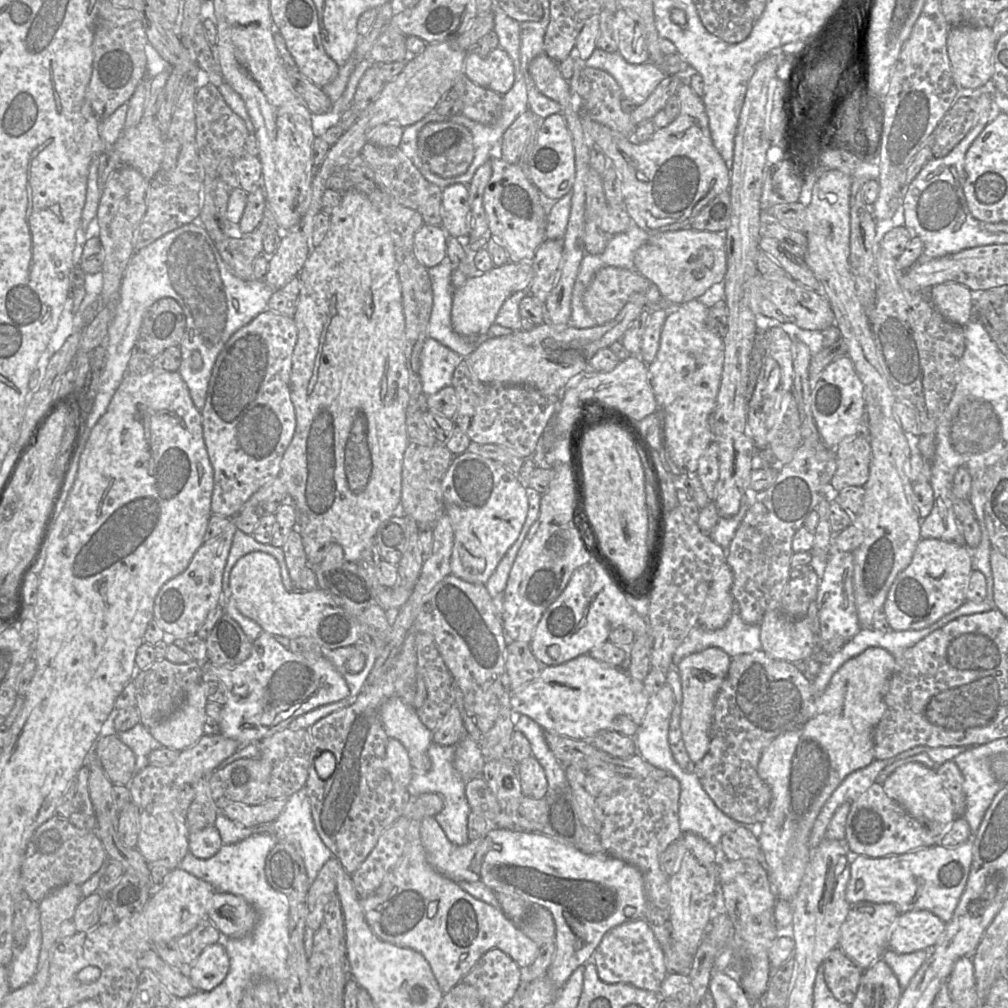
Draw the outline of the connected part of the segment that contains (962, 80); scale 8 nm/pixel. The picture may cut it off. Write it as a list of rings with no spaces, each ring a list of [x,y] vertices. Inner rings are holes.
[[[988,26],[949,27],[947,52],[958,88],[978,88],[992,78],[997,39]]]

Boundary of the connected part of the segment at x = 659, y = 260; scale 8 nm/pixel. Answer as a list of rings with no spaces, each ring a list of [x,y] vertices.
[[[689,227],[652,235],[636,251],[634,267],[658,287],[663,298],[673,303],[696,299],[724,280],[727,270],[725,232],[697,231]]]

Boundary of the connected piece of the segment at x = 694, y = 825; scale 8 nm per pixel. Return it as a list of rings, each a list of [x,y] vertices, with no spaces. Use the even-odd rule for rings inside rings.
[[[671,687],[668,688],[668,696],[662,700],[664,702],[663,710],[664,719],[662,722],[662,730],[659,740],[659,744],[661,746],[661,752],[663,753],[663,759],[668,763],[667,766],[658,766],[658,768],[667,771],[670,775],[677,778],[680,783],[680,797],[679,797],[679,825],[683,834],[685,833],[693,833],[704,840],[706,840],[713,847],[719,847],[722,836],[732,830],[735,830],[739,826],[742,826],[738,822],[734,821],[726,814],[724,814],[712,801],[709,795],[703,789],[699,779],[695,775],[695,773],[687,772],[682,769],[679,764],[674,760],[669,742],[668,742],[668,731],[669,724],[671,719],[671,714],[675,706],[675,697],[673,690]]]

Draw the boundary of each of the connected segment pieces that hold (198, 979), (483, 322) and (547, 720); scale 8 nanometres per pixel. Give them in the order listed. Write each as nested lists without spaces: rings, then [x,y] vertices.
[[[222,944],[207,946],[188,969],[188,977],[197,991],[208,992],[226,977],[230,967],[228,954]]]
[[[508,262],[495,266],[491,270],[475,277],[468,278],[465,284],[456,289],[453,295],[451,325],[453,330],[462,337],[475,339],[487,333],[494,324],[495,318],[505,300],[513,293],[527,290],[534,277],[531,262]]]
[[[589,654],[580,655],[556,666],[543,666],[539,675],[524,688],[512,692],[511,706],[514,714],[525,715],[534,720],[546,732],[558,734],[573,740],[591,740],[601,731],[611,729],[616,717],[630,716],[639,726],[646,714],[649,696],[641,682],[635,682],[619,666],[612,666],[592,658]]]

